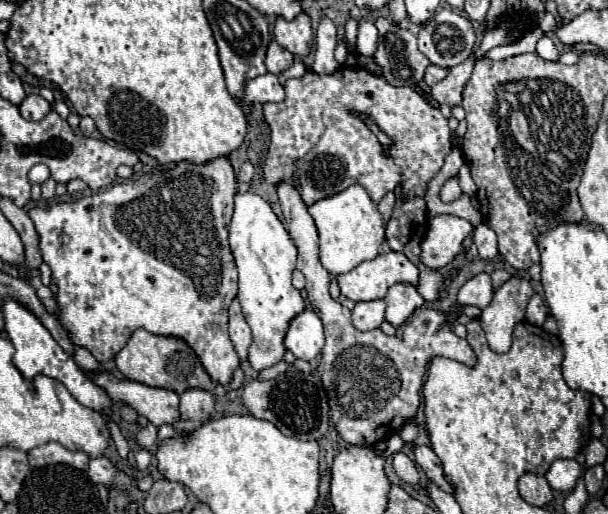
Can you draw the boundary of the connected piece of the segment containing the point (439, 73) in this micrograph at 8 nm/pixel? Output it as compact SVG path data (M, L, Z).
M431 64L431 66L427 66L427 70L425 70L425 78L423 78L423 80L427 82L427 86L433 86L435 82L443 80L447 74L449 74L449 70L445 70L445 68L441 68L441 66Z

